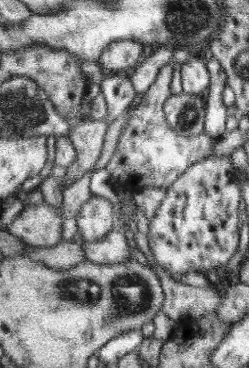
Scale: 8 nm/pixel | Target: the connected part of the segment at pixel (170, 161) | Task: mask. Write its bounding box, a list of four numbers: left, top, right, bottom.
[106,64,215,189]

